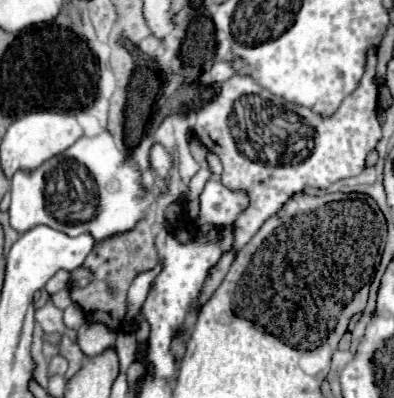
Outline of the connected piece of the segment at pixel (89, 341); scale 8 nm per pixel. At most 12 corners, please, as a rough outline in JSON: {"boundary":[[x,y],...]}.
{"boundary":[[88,321],[78,329],[78,345],[88,357],[114,347],[116,333]]}

